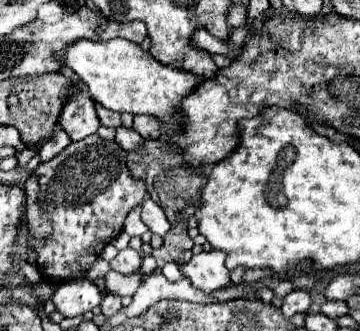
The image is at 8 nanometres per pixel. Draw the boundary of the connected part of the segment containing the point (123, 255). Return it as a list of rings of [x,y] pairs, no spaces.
[[[126,247],[110,261],[110,267],[112,267],[112,271],[118,271],[122,275],[130,275],[130,273],[140,271],[140,263],[142,263],[142,255],[138,251]]]

